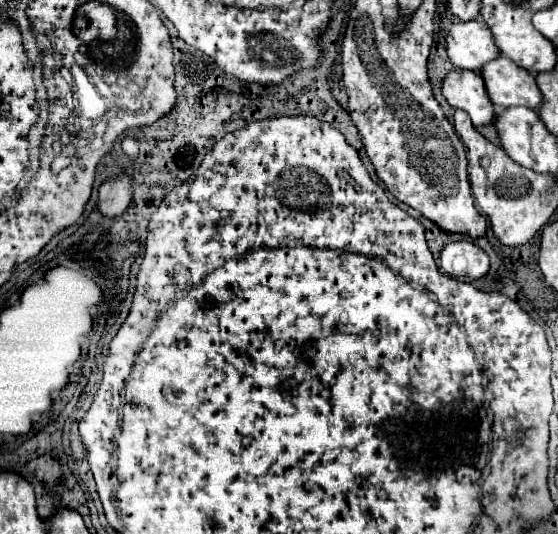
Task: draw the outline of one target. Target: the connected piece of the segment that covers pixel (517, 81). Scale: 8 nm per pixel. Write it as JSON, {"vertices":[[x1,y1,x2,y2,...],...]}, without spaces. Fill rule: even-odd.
{"vertices":[[498,57,484,65,480,73,484,77,488,97,496,107,528,107,538,109,542,105,540,89,536,87,536,79,522,67,518,67,512,59]]}

